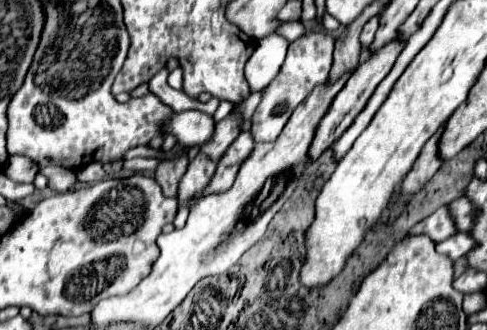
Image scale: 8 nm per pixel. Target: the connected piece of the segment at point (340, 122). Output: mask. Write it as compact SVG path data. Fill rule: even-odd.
M391 40L387 46L383 46L377 54L373 54L367 62L363 62L359 68L357 68L357 74L351 74L347 84L341 88L341 92L333 98L329 110L325 112L325 116L321 118L317 130L315 130L315 136L313 136L313 142L309 146L309 162L315 162L327 148L331 148L337 138L341 138L341 134L353 124L353 120L357 118L357 114L365 108L367 100L371 98L373 90L379 86L379 82L389 74L389 70L393 68L393 62L397 60L397 54L403 50L403 44L401 42L395 42Z

